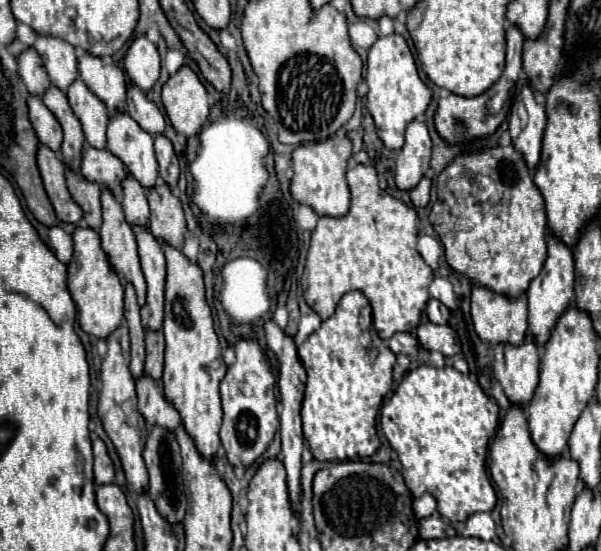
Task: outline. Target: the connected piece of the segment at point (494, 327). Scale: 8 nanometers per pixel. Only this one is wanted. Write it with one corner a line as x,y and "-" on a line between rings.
474,285
472,287
472,323
474,323
474,331
486,345
494,347
496,343
522,343
524,335
528,333
526,295
520,295
518,299
508,299
490,289

